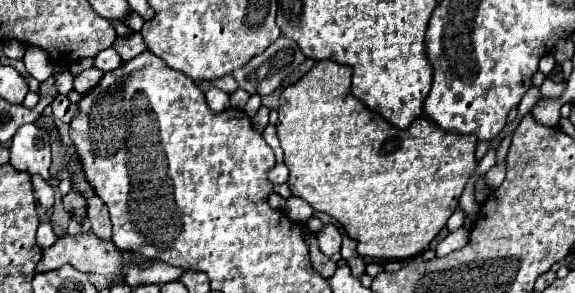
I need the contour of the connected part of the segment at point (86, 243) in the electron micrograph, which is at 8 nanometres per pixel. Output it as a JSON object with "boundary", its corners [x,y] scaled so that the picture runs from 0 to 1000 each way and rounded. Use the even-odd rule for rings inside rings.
{"boundary":[[[148,788],[134,809],[113,802],[75,857],[64,932],[103,918],[113,898],[151,939],[176,932],[183,945],[200,945],[214,911],[214,863],[193,823],[172,816],[162,788]]]}

